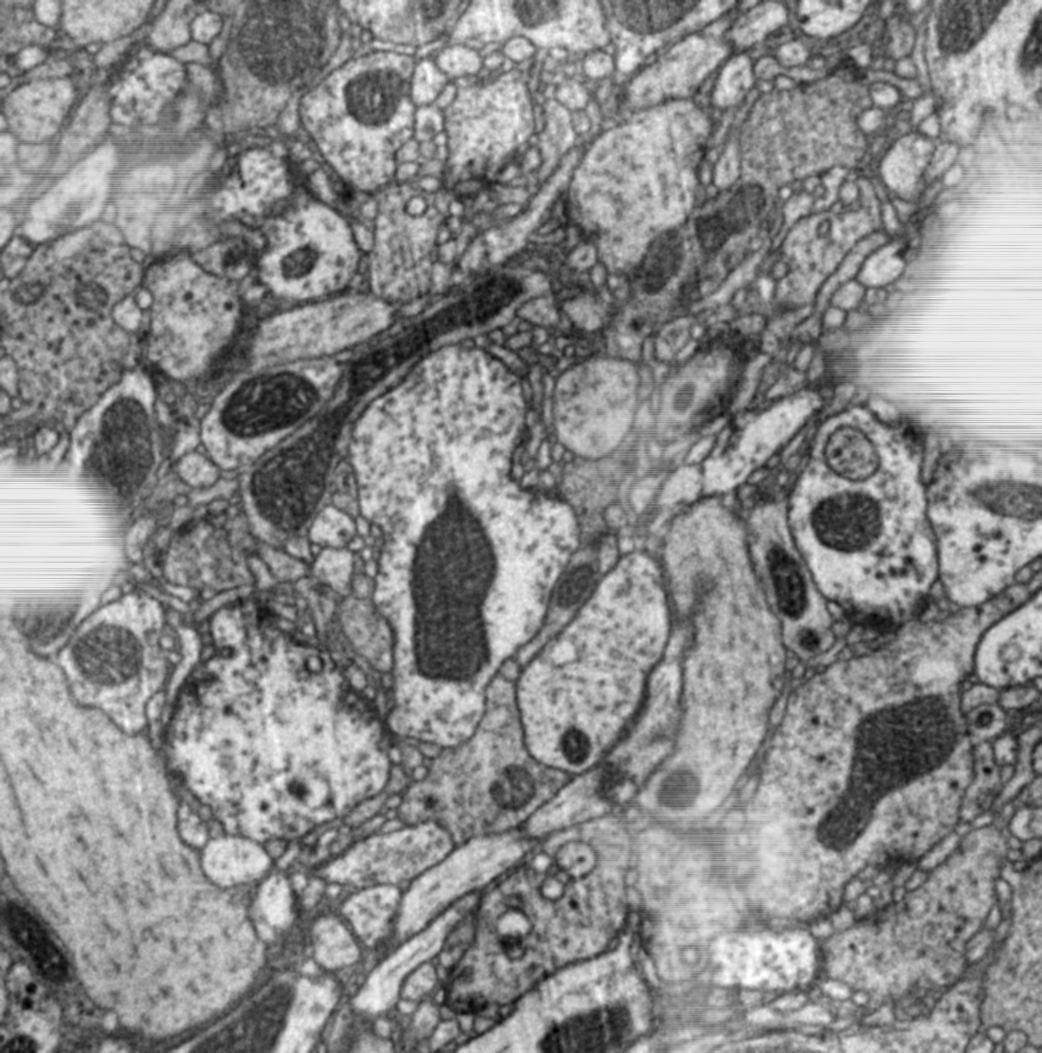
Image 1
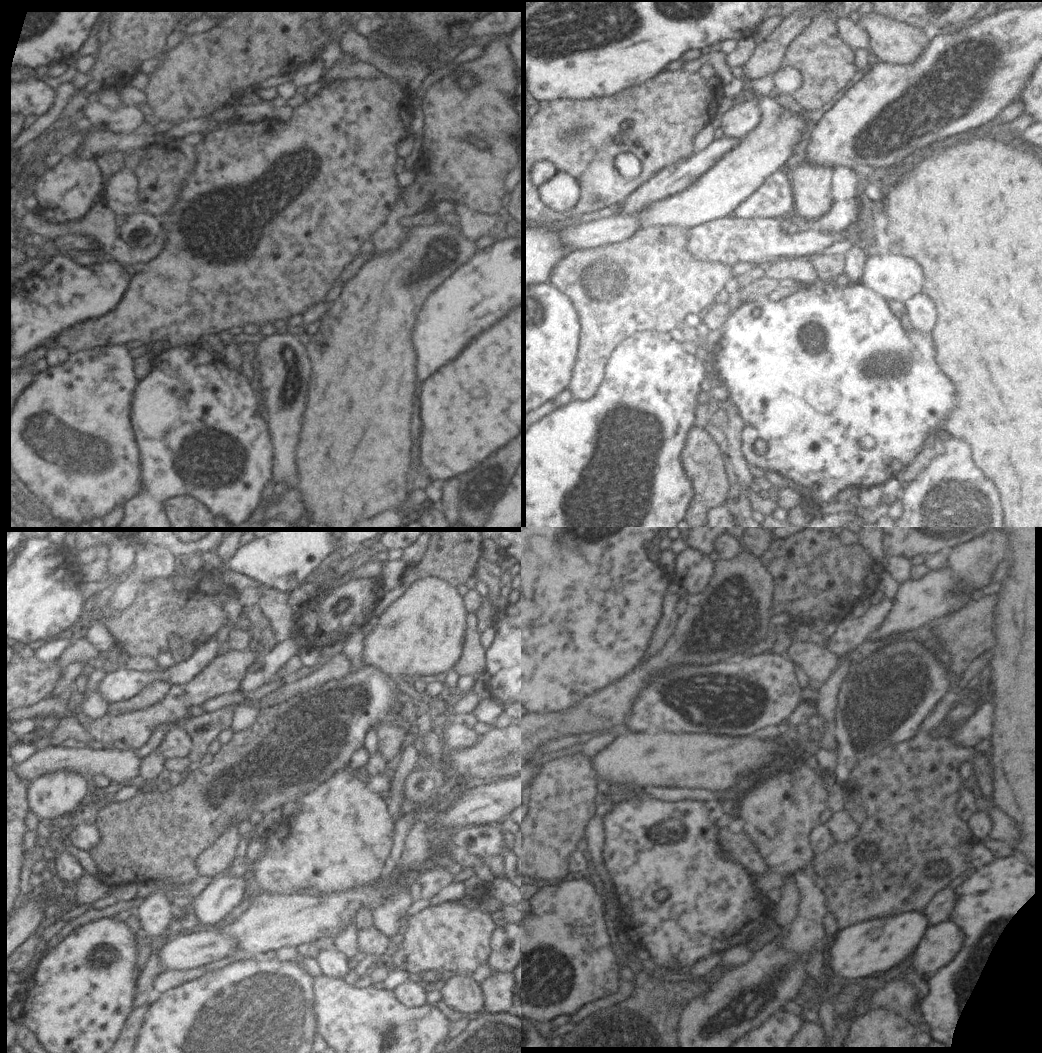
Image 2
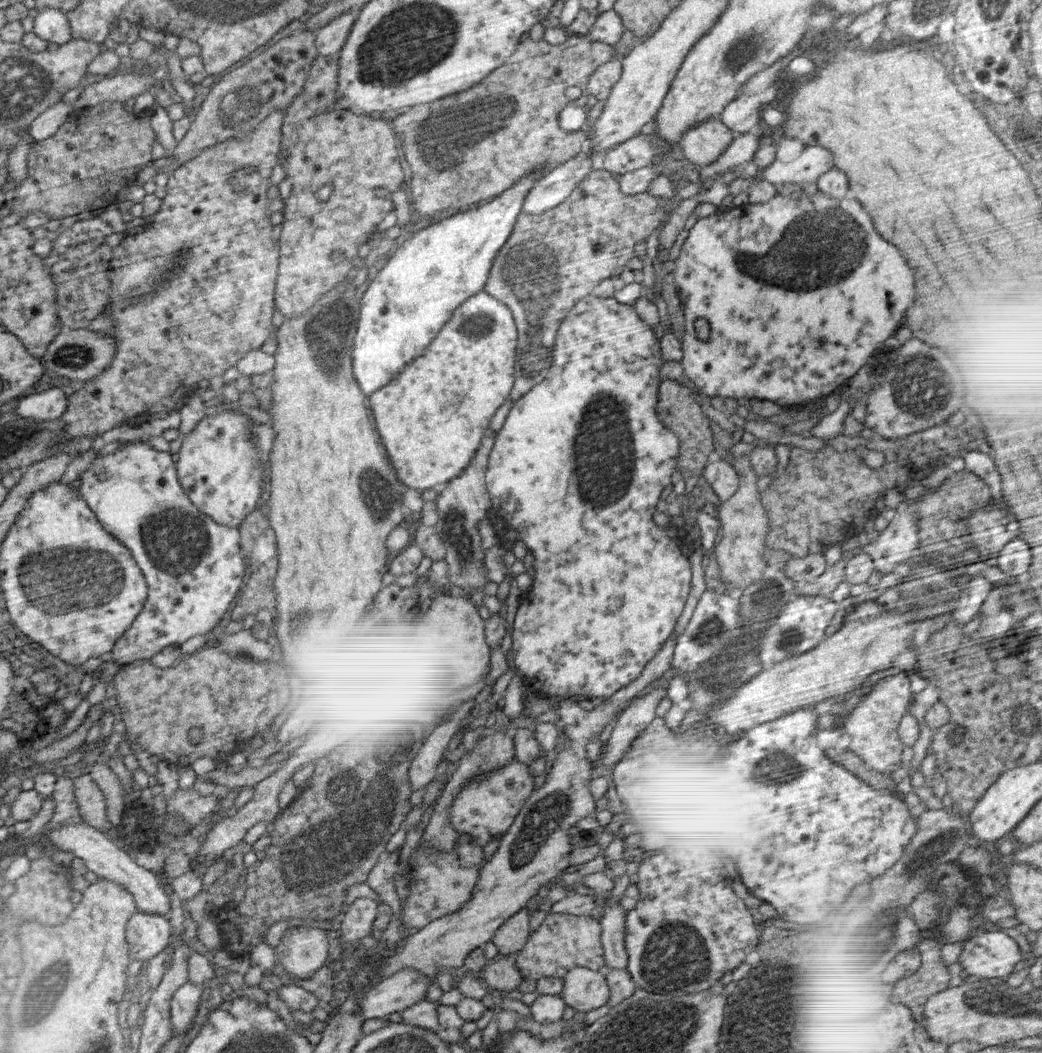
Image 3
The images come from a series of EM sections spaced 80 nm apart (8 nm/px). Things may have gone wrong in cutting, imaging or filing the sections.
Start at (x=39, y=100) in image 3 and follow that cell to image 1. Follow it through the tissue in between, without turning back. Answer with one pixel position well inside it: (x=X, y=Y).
(x=1037, y=988)

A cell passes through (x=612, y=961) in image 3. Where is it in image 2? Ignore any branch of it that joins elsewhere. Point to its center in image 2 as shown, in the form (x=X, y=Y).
(x=506, y=949)

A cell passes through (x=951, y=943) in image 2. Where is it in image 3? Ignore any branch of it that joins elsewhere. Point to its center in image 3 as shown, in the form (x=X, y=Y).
(x=1037, y=824)

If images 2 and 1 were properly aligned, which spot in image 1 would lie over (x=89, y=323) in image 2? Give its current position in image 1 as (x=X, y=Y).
(x=1004, y=620)

